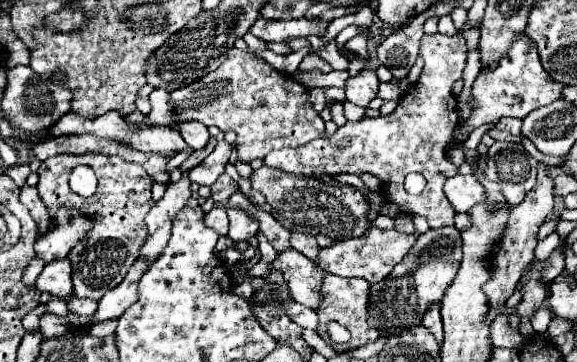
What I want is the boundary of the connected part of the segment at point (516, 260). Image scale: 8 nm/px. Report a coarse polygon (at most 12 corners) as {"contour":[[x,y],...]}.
{"contour":[[553,178],[537,184],[511,208],[483,286],[499,308],[533,260],[541,224],[553,210]]}

